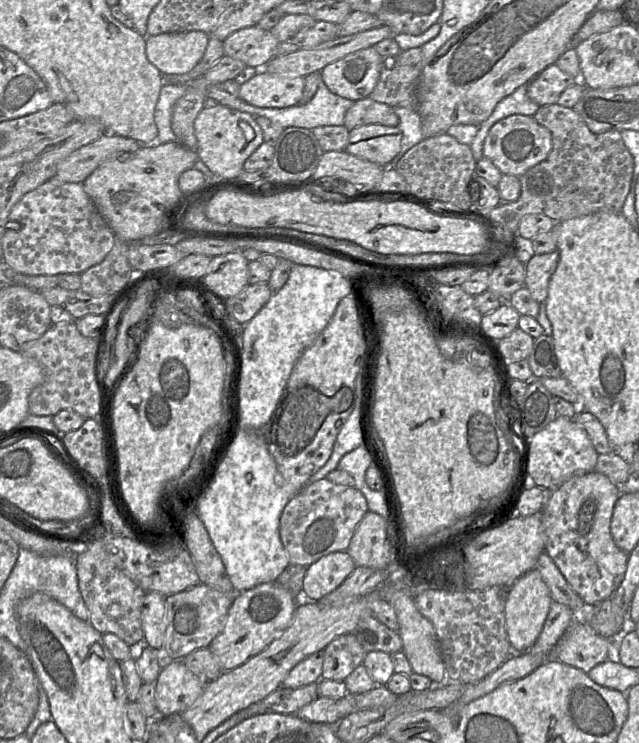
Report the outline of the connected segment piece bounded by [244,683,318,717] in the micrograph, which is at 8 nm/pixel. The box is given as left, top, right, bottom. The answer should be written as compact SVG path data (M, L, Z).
M317 683L297 689L281 686L263 700L244 709L244 713L250 717L264 713L296 714L317 698Z

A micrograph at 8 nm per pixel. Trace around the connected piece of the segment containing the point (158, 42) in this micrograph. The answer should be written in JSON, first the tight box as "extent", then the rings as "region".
{"extent":[146,31,210,76],"region":[[[202,31],[146,37],[146,57],[165,76],[186,74],[204,55],[210,36]]]}

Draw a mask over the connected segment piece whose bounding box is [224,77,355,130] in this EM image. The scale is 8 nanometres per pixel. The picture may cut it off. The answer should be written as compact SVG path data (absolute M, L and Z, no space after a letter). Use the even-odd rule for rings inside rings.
M320 77L317 92L305 104L285 108L261 108L250 105L239 97L226 100L224 106L254 117L266 117L283 128L301 127L312 130L318 126L344 125L345 114L354 102L332 93Z

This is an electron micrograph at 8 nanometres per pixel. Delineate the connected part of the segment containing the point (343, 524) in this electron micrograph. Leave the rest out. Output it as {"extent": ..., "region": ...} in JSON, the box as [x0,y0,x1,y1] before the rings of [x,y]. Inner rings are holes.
{"extent":[280,478,368,566],"region":[[[327,478],[307,483],[284,507],[280,516],[280,539],[289,556],[290,564],[310,566],[319,558],[336,551],[347,551],[354,530],[368,512],[365,496],[355,487],[338,485]]]}

